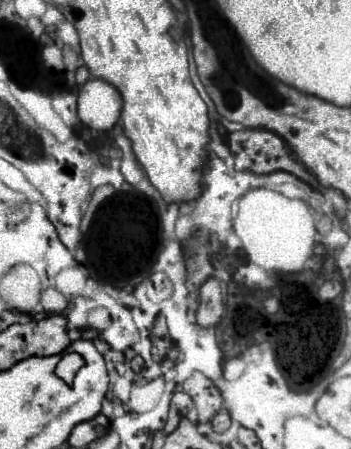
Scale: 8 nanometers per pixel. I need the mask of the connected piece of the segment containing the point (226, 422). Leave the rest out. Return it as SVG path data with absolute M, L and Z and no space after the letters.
M218 411L216 415L214 415L214 419L212 419L212 425L214 425L214 431L216 433L222 433L222 431L226 431L228 427L230 427L230 415L228 415L228 411Z

